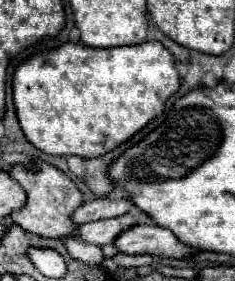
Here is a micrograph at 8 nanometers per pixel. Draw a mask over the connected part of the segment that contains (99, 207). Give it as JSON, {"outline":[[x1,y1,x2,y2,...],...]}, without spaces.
{"outline":[[95,198,91,202,81,204,73,214,71,222,81,226,91,220,103,220,103,218,119,218,123,216,133,204,129,198,119,198,119,200,105,200,105,198]]}

